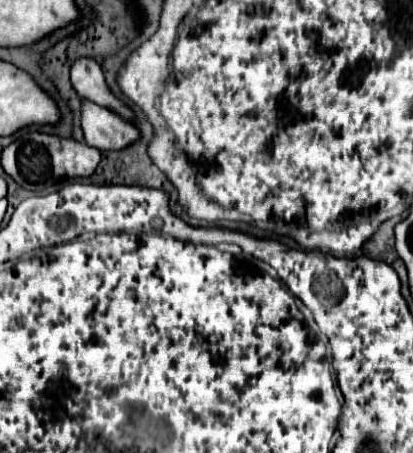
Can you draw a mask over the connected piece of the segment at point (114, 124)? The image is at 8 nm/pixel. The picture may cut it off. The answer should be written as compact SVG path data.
M81 99L81 129L87 145L99 151L123 149L139 137L137 129L119 117L119 113L95 105L89 99Z

